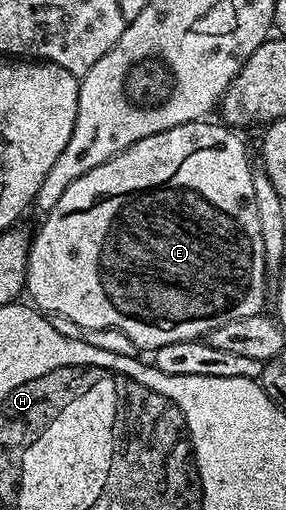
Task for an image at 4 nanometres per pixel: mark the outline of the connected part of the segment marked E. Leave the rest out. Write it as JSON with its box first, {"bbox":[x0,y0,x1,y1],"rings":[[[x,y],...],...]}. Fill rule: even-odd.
{"bbox":[25,119,268,351],"rings":[[[210,119],[189,121],[180,127],[148,135],[135,145],[130,145],[123,153],[117,153],[68,183],[56,207],[52,207],[52,211],[41,218],[42,226],[38,234],[33,234],[30,258],[26,264],[25,292],[30,292],[29,300],[43,314],[55,318],[67,317],[72,324],[82,329],[115,329],[123,333],[136,348],[153,351],[168,343],[205,339],[212,331],[216,331],[216,327],[232,323],[232,319],[244,319],[248,315],[263,312],[268,278],[264,239],[260,235],[260,215],[256,213],[256,195],[252,191],[254,169],[246,154],[245,143],[234,134],[237,132],[225,124],[213,125],[212,122]]]}

